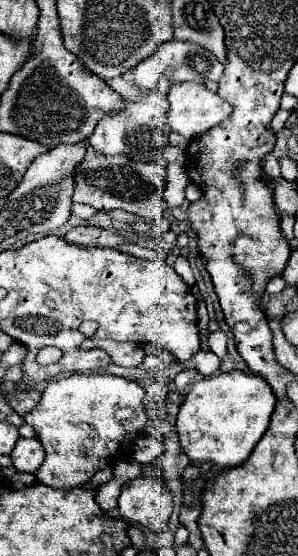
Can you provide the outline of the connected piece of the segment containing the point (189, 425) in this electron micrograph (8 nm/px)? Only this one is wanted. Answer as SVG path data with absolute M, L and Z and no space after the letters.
M232 370L202 378L190 388L184 402L180 404L176 418L180 448L194 466L210 462L222 470L244 464L266 432L274 404L276 398L272 394L272 388L264 378L256 374Z

